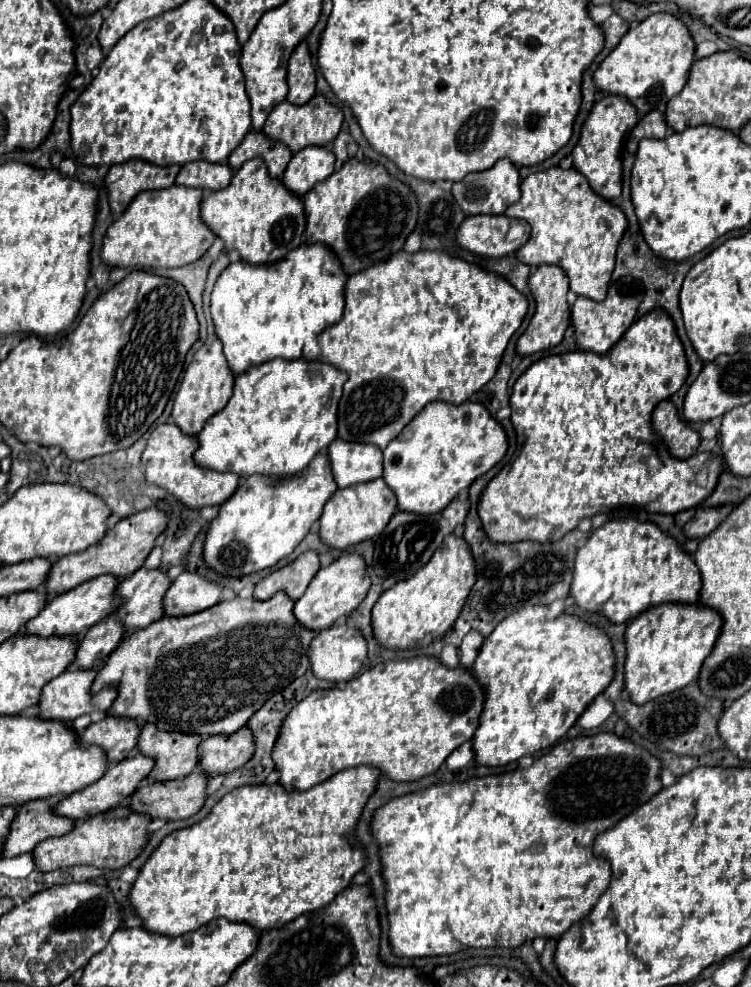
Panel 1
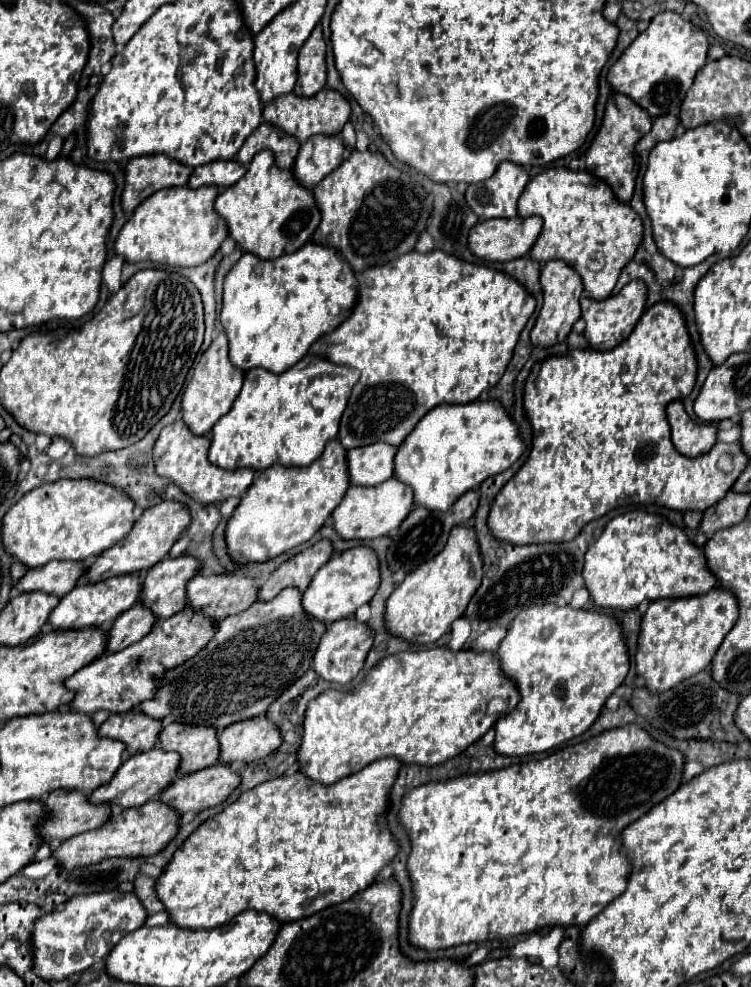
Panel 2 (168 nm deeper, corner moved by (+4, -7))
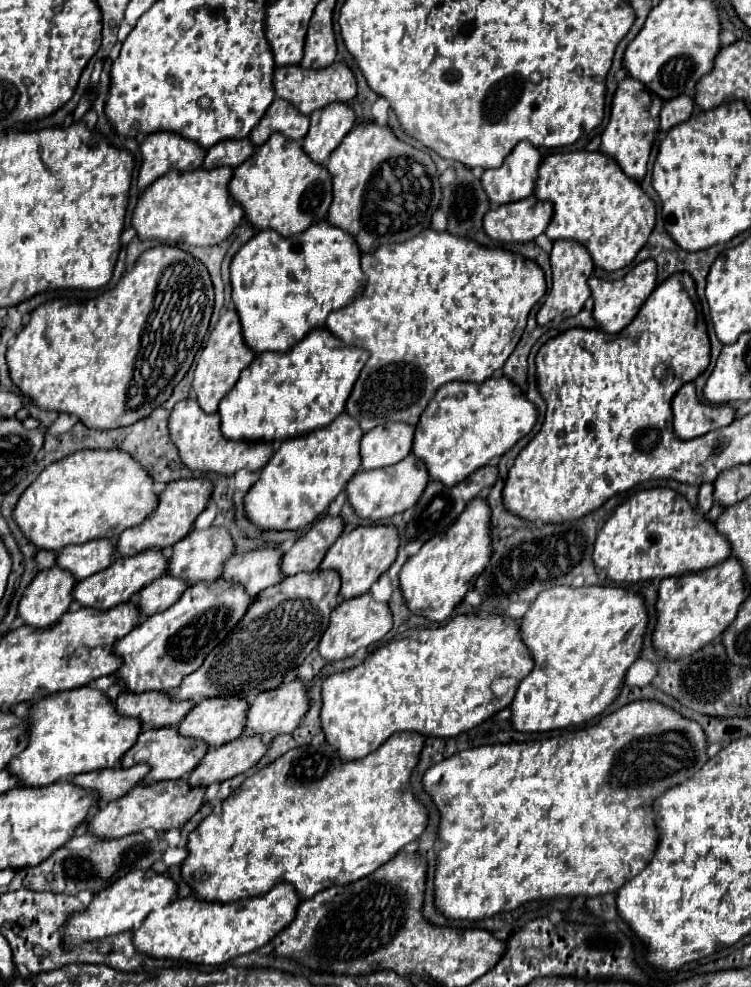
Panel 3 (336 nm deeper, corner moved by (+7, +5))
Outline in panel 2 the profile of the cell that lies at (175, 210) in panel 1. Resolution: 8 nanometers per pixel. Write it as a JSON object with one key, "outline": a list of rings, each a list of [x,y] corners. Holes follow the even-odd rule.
{"outline":[[[171,187],[145,199],[115,239],[115,255],[127,263],[149,261],[157,267],[197,267],[211,259],[227,237],[225,221],[215,213],[215,187]]]}

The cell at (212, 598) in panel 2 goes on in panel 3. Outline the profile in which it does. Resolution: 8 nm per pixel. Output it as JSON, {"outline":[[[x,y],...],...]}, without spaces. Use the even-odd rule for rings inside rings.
{"outline":[[[256,549],[256,551],[234,555],[232,559],[228,559],[222,577],[224,579],[238,579],[246,587],[248,595],[258,595],[260,591],[284,581],[286,575],[280,575],[280,557],[284,557],[284,553],[280,549]]]}

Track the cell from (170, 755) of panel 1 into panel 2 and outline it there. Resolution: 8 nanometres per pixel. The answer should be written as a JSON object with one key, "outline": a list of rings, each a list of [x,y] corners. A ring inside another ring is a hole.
{"outline":[[[181,723],[165,725],[159,733],[159,749],[177,751],[181,755],[179,775],[195,773],[211,767],[219,759],[217,729],[213,727],[189,727]]]}

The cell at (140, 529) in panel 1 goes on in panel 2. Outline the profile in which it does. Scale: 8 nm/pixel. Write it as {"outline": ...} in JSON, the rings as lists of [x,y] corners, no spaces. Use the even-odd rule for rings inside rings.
{"outline":[[[163,501],[163,503],[143,511],[143,515],[135,521],[133,529],[129,531],[129,535],[125,539],[121,539],[113,547],[109,547],[109,551],[103,551],[91,565],[87,565],[85,579],[89,583],[97,583],[97,581],[103,581],[103,579],[115,577],[115,575],[147,571],[149,567],[153,567],[157,561],[161,561],[169,553],[171,545],[177,541],[179,533],[187,529],[189,521],[191,521],[189,511],[181,503]]]}

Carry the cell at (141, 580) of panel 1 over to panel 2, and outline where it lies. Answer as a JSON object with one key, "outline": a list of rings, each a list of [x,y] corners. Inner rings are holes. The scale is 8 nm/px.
{"outline":[[[193,557],[163,559],[145,571],[139,603],[153,611],[155,619],[167,619],[185,607],[185,585],[197,573]]]}

